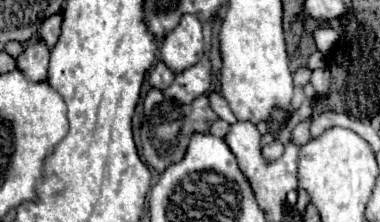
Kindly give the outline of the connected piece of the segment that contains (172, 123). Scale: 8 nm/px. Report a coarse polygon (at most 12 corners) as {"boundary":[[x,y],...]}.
{"boundary":[[152,88],[140,130],[148,166],[184,158],[218,116],[200,96],[180,104]]}

